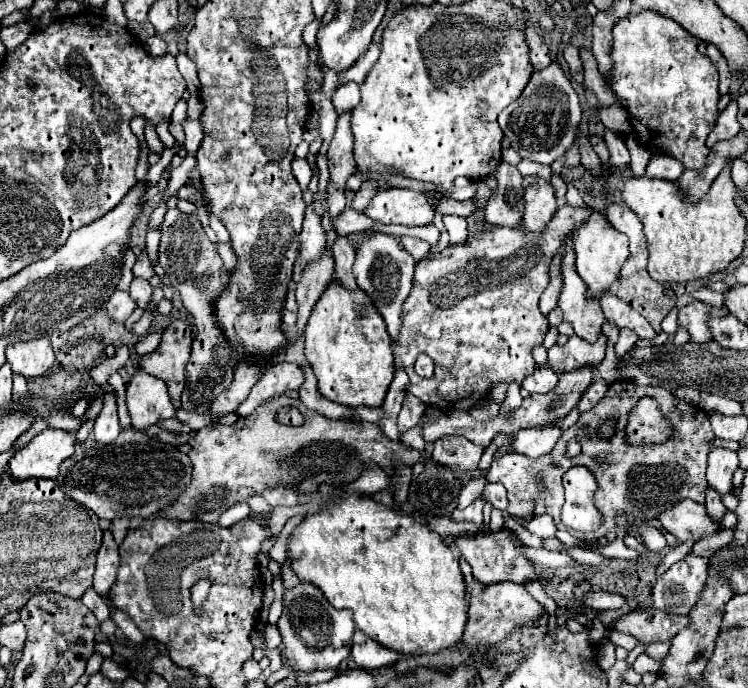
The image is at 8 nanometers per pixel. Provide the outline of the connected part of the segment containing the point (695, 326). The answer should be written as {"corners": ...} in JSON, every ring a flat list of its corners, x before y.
{"corners":[[693,300,693,302,685,304,679,310,679,326,689,330,693,342,705,344,705,342,709,342,713,338,707,324,705,324,705,320,709,320,709,316,721,316,721,312,729,312,729,310,723,308,723,306,715,308,715,306,709,306,705,302]]}

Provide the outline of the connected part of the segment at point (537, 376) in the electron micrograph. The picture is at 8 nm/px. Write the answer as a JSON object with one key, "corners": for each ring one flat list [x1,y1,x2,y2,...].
{"corners":[[545,366,535,368,535,372,523,380,523,388,527,392,545,394,545,392,553,390,555,386,557,386,557,374,551,368,545,368]]}

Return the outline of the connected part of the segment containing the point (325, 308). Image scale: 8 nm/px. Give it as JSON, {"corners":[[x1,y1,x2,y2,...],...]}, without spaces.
{"corners":[[335,280,329,282,309,316,305,328,305,358,319,380,319,392,349,408,381,406,395,376,391,336,383,316,365,290,349,290]]}

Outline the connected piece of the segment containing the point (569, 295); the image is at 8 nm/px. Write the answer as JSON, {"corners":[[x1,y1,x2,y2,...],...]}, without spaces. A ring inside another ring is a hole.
{"corners":[[569,234,563,240,563,262,561,262,561,276,563,288,559,294,559,308,563,310,565,320,573,324,573,330,583,340,597,340,601,332,601,324,605,320,599,298,587,296,587,284,575,270,575,252,573,252,573,236]]}

